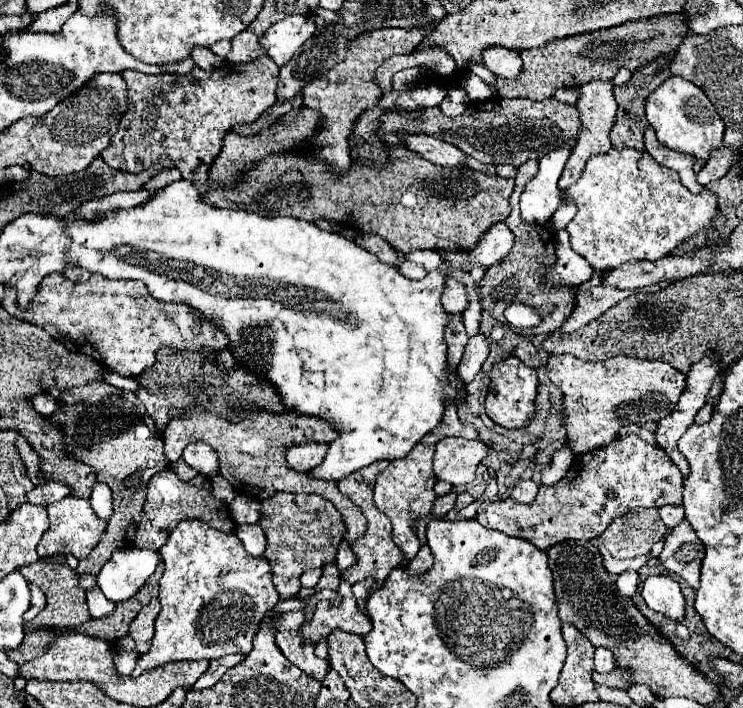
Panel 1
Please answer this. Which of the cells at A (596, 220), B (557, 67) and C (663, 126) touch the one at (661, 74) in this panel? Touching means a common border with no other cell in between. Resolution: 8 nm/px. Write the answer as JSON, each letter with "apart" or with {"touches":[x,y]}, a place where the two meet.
{"A":{"touches":[628,147]},"B":{"touches":[651,58]},"C":{"touches":[648,95]}}

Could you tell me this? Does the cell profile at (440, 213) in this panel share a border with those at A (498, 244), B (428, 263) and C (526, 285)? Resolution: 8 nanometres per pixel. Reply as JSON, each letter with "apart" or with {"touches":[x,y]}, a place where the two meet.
{"A":{"touches":[484,234]},"B":{"touches":[423,249]},"C":{"touches":[509,199]}}

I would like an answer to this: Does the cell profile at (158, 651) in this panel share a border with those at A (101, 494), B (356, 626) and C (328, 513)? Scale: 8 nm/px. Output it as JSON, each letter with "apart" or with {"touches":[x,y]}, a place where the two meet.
{"A":"apart","B":"apart","C":{"touches":[271,577]}}

